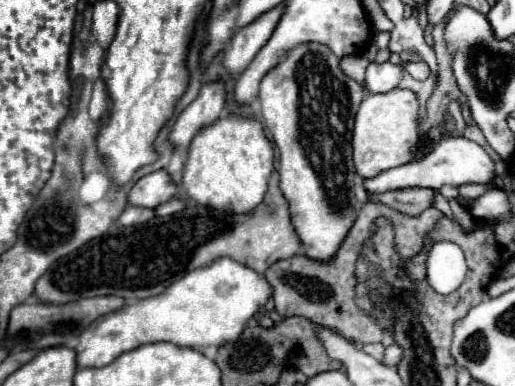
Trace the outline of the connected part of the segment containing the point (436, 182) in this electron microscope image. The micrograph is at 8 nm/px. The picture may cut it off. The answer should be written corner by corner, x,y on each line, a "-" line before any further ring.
443,136
441,142
439,142
439,146
431,154
427,154
423,160
419,160
419,162
407,162
403,166
385,170
383,174
367,178
363,182
363,186
365,186
367,192
383,194
383,192
401,190
401,188
413,188
413,186
439,190
443,184
451,184
451,186
487,184
493,178
495,178
495,174
493,174
493,160
489,158
489,154
477,142
471,142
471,140
463,138
463,136
459,136
459,138
447,138
447,136

